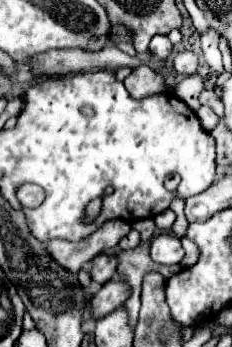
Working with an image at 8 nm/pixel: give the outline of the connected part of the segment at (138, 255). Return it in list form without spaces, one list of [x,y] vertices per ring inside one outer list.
[[[142,244],[134,250],[124,250],[118,254],[118,270],[114,280],[124,280],[132,286],[132,294],[126,300],[126,310],[130,314],[130,324],[136,326],[138,320],[138,310],[140,310],[140,284],[146,272],[158,270],[158,264],[152,264],[150,254],[148,254],[148,244]]]

